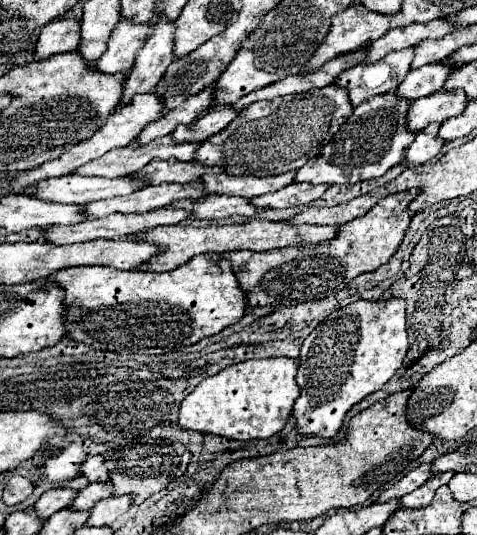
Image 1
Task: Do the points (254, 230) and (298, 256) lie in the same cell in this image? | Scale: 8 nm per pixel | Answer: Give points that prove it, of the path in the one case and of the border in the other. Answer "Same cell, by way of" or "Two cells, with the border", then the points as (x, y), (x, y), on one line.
Two cells, with the border (222, 254), (242, 250), (263, 252), (282, 249), (283, 247), (319, 244), (323, 241), (335, 239), (339, 234), (340, 226)

